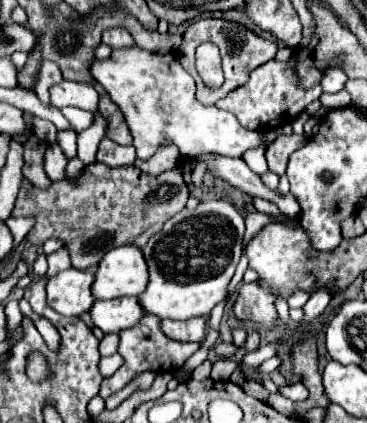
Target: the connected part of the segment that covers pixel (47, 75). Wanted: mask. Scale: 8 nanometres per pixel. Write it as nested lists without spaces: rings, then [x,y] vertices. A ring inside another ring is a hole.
[[[43,61],[43,67],[41,67],[41,75],[39,75],[39,83],[35,87],[35,93],[37,97],[41,99],[41,103],[49,105],[49,89],[53,85],[59,85],[63,81],[63,75],[59,71],[59,67],[55,63],[49,63],[49,61]]]

